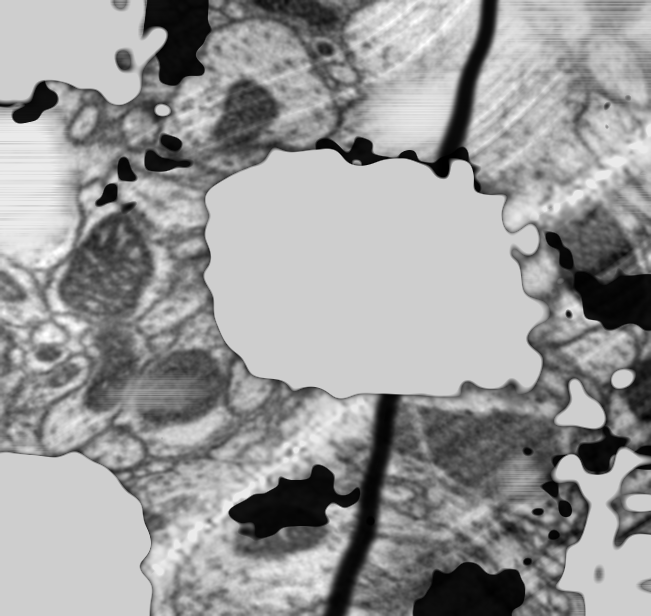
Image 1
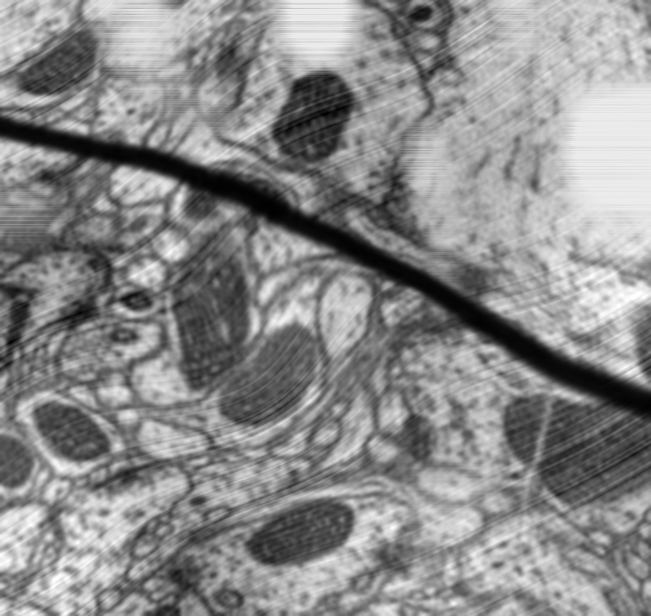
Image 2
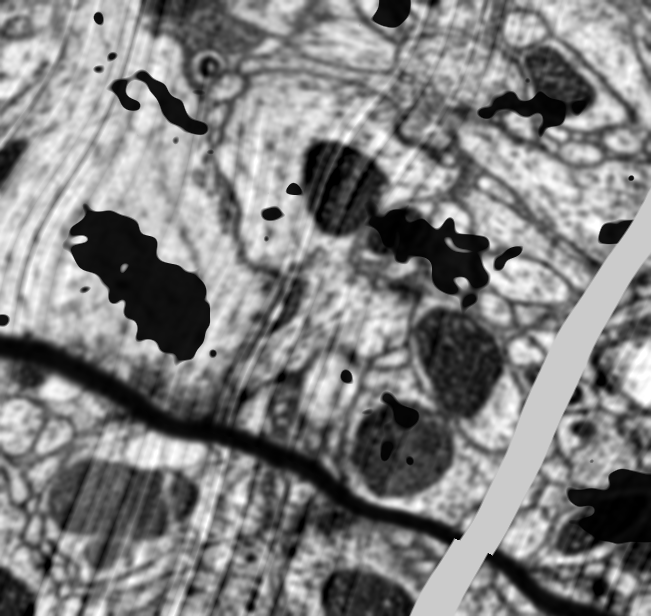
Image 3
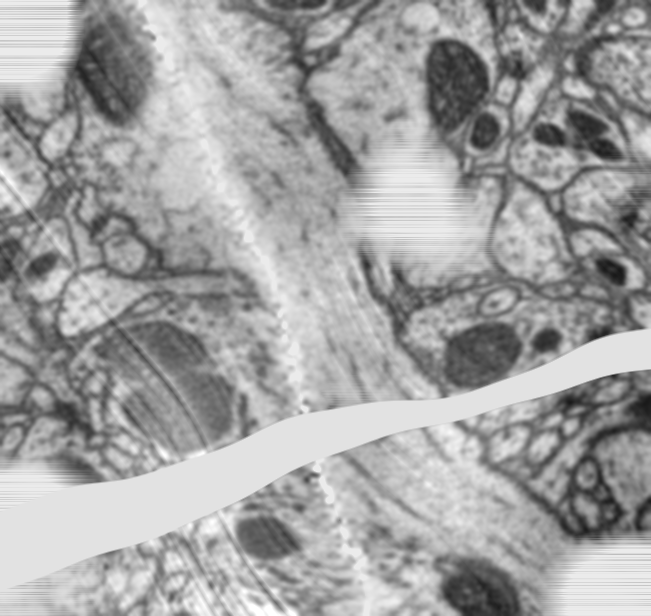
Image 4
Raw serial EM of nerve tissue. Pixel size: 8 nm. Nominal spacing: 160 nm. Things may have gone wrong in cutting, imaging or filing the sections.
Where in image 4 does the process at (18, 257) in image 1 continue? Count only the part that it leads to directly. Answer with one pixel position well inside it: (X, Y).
(603, 198)

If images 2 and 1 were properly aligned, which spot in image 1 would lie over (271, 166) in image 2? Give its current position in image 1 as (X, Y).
(195, 171)

